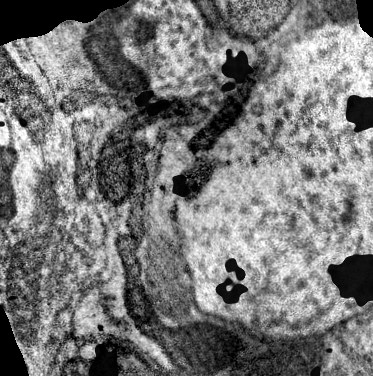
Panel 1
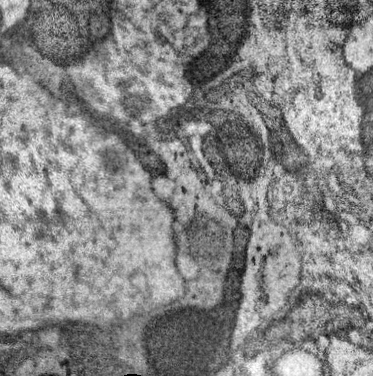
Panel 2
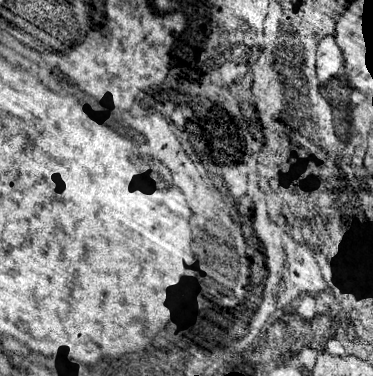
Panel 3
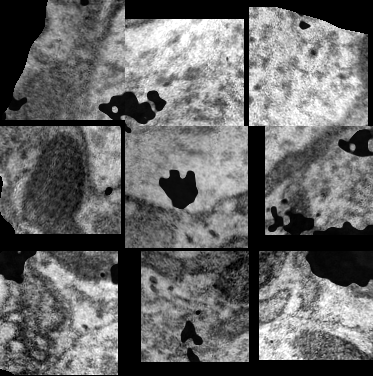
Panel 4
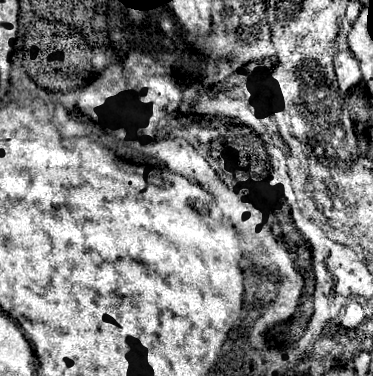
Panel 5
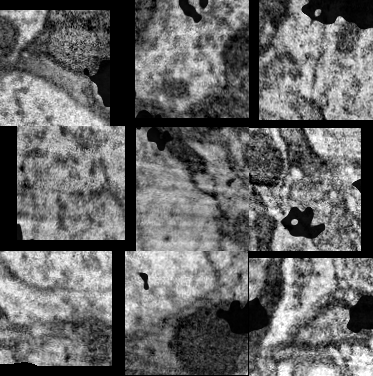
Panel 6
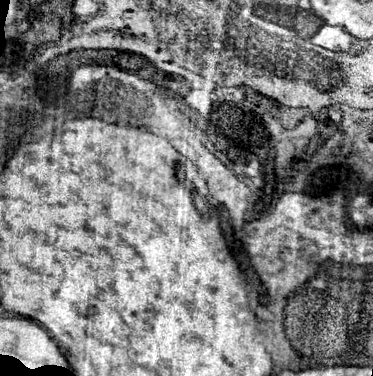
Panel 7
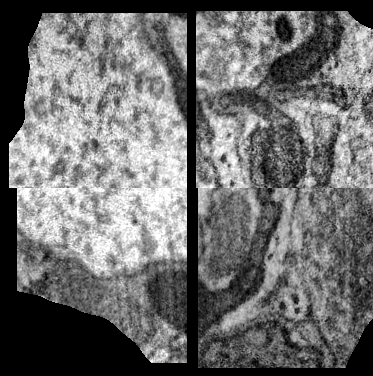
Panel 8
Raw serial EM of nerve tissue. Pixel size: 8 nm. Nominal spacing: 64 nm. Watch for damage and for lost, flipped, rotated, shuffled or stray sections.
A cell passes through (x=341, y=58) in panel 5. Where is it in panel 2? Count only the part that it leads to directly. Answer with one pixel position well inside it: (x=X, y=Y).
(x=364, y=50)

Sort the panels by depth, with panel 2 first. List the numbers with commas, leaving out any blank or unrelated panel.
2, 6, 4, 8, 1, 3, 7, 5

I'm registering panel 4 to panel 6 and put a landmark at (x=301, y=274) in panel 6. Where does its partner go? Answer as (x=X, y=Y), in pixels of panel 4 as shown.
(x=100, y=291)

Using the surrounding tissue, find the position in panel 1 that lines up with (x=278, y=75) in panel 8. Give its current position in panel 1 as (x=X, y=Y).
(x=135, y=84)

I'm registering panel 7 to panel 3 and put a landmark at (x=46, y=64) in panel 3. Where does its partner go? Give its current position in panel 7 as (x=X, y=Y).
(x=274, y=313)

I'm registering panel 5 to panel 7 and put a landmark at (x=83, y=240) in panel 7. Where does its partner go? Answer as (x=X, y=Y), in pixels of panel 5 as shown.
(x=124, y=295)

